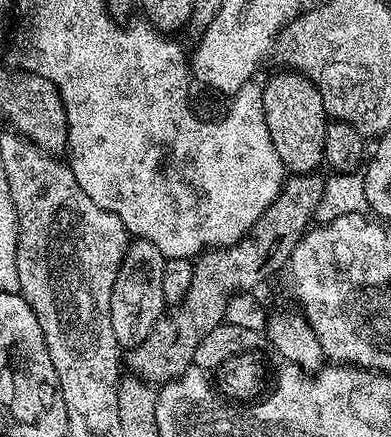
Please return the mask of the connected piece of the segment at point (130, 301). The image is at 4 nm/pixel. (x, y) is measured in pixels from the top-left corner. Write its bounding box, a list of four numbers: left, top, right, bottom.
[111,239,166,350]

